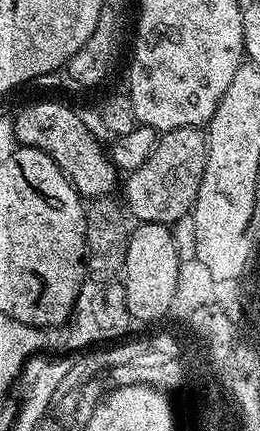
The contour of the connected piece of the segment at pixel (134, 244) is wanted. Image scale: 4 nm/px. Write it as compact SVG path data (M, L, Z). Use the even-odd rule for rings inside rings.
M136 223L127 238L127 257L123 263L121 283L132 321L159 320L168 315L178 286L181 261L173 242L171 228L165 224Z

